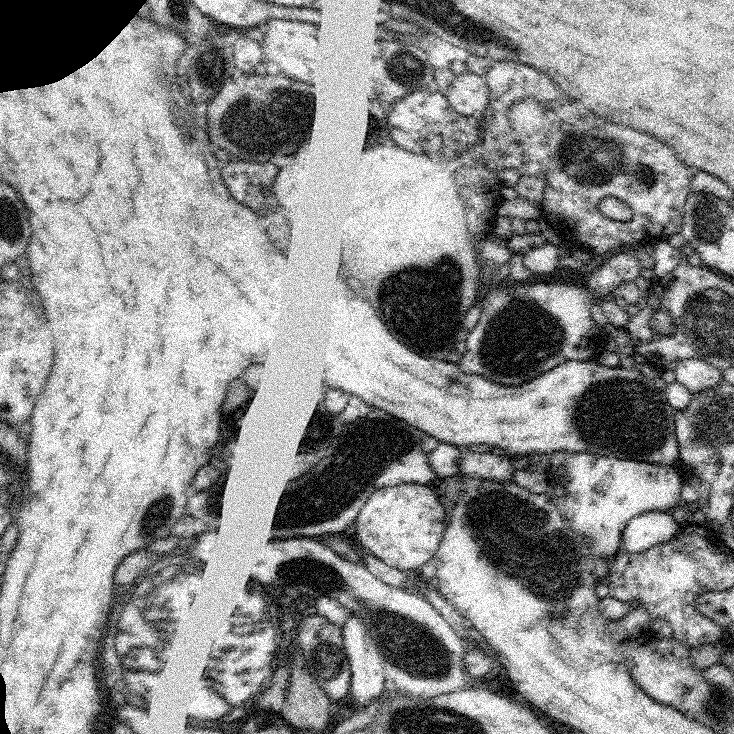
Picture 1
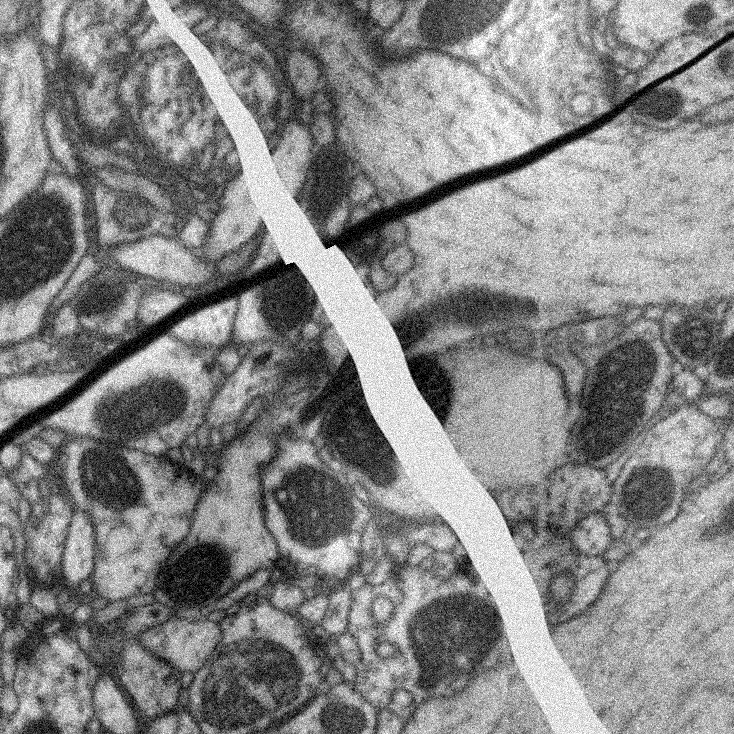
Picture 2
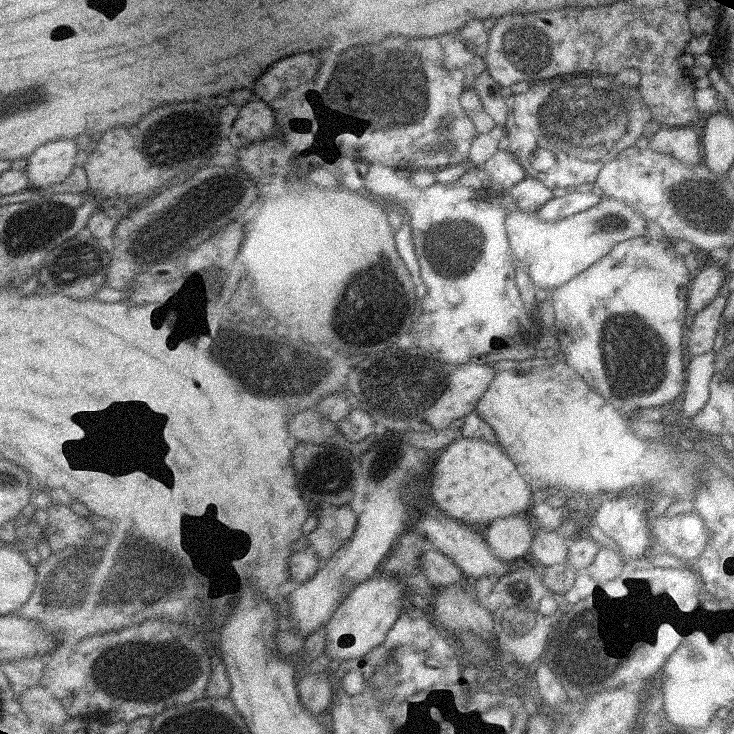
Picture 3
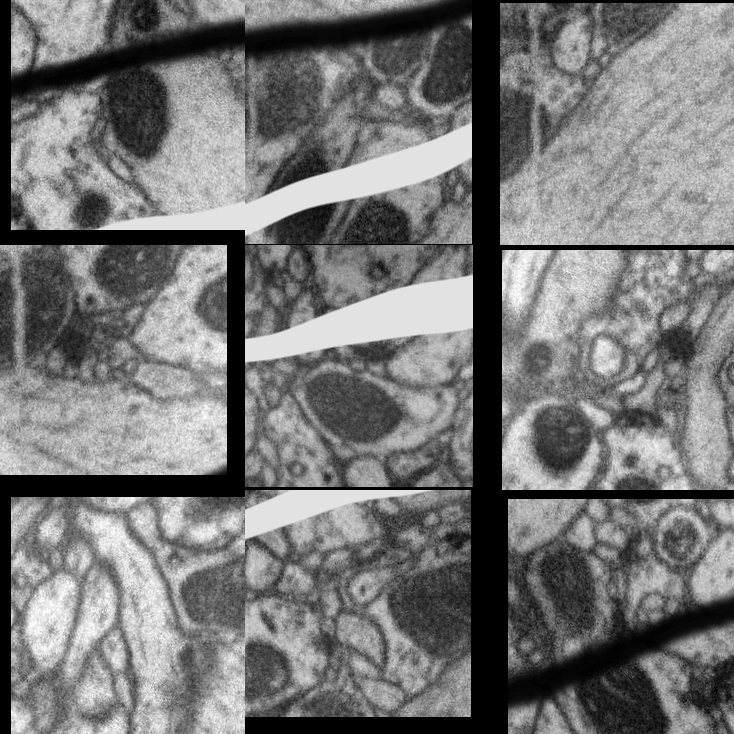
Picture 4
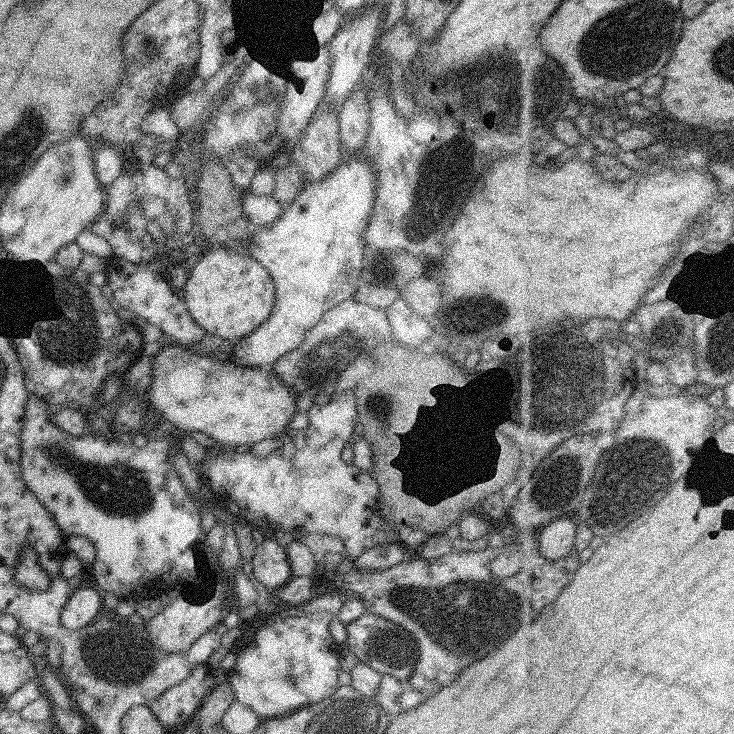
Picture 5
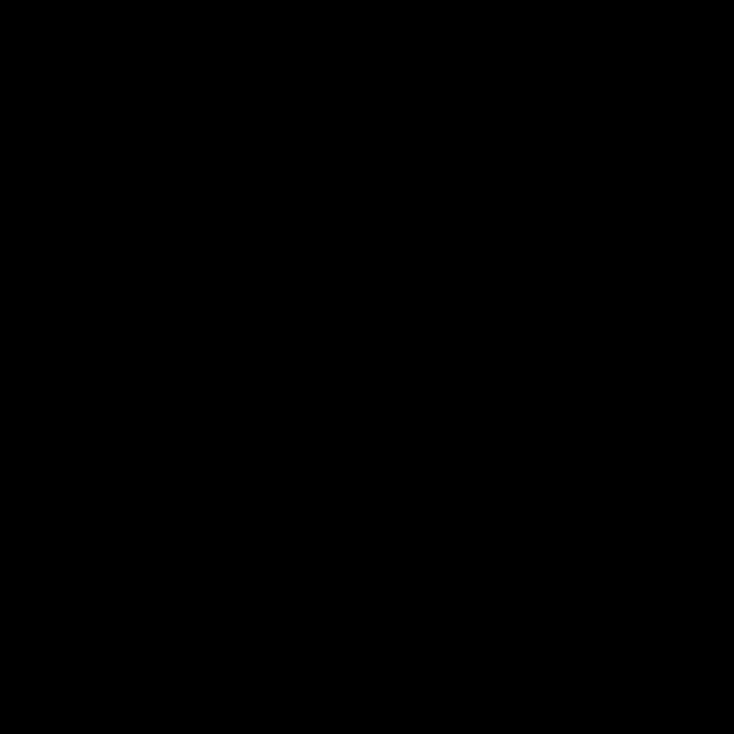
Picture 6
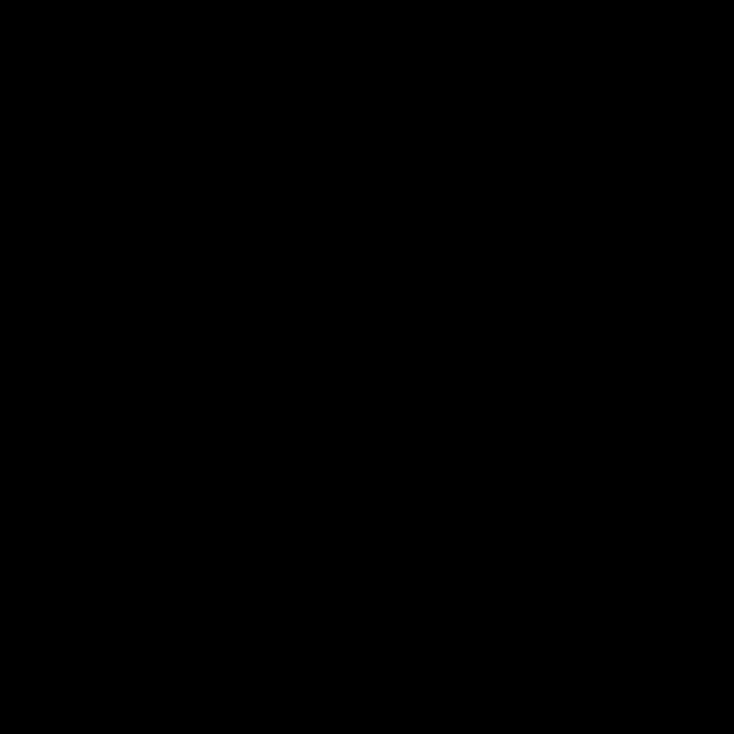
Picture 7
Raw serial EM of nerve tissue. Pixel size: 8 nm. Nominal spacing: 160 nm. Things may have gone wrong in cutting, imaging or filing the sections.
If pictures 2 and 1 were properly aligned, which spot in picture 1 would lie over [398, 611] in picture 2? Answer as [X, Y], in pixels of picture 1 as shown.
[588, 223]

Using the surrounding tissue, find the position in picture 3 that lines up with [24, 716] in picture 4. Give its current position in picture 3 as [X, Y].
[404, 560]

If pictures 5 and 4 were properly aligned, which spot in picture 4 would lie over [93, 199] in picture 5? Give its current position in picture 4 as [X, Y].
[596, 454]

